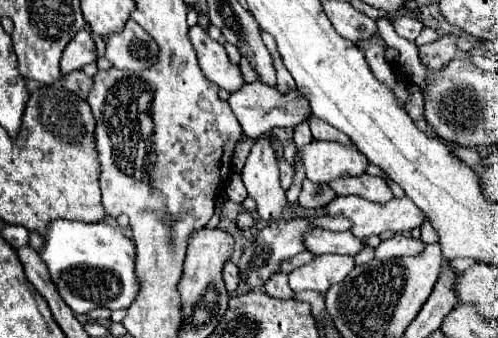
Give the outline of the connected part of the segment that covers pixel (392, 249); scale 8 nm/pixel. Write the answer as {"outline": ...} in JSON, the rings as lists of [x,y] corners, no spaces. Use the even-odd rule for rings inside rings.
{"outline":[[[395,234],[393,238],[383,240],[377,246],[377,258],[401,258],[401,256],[415,256],[423,248],[421,240],[407,238],[401,234]]]}

